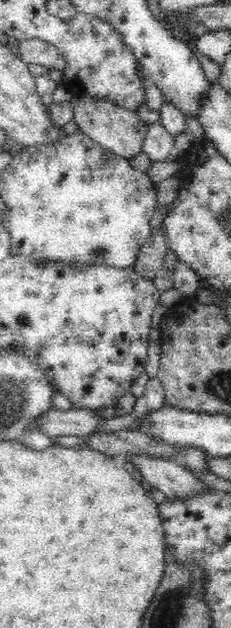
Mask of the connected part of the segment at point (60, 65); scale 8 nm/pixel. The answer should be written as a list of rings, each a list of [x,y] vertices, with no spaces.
[[[25,39],[18,42],[18,57],[27,64],[41,64],[49,70],[64,70],[66,60],[63,54],[49,42],[41,39]]]

